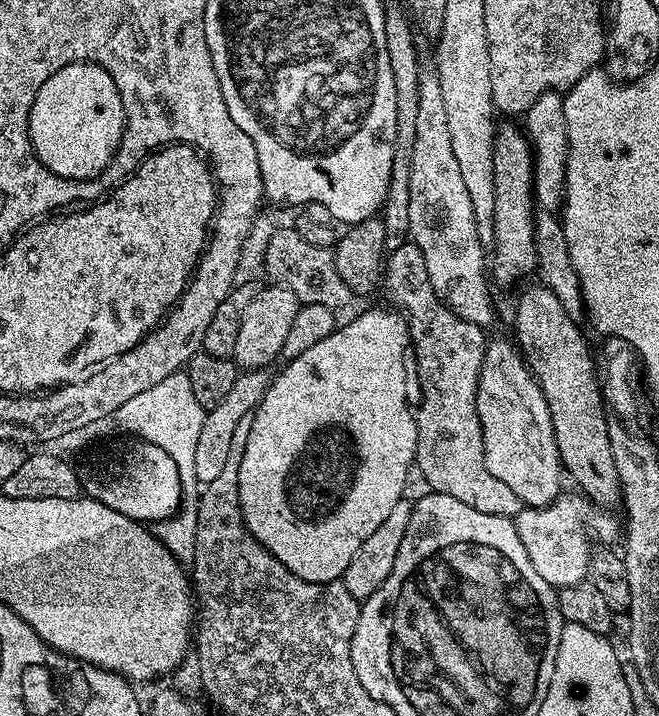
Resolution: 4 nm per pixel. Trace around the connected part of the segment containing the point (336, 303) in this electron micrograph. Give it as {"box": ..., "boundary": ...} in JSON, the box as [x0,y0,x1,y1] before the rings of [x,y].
{"box":[264,226,354,310],"boundary":[[[288,226],[269,238],[264,248],[264,268],[268,271],[267,279],[271,283],[286,286],[286,290],[294,290],[301,304],[341,310],[354,300],[350,286],[346,286],[346,282],[342,282],[342,274],[338,274],[333,249],[310,246],[306,238],[297,234],[295,227]]]}

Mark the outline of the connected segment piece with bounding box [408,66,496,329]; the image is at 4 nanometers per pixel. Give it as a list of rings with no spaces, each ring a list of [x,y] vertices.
[[[432,66],[421,67],[418,78],[418,119],[414,126],[414,154],[410,162],[408,230],[411,243],[416,244],[418,250],[422,250],[422,258],[426,258],[426,274],[430,274],[434,294],[438,294],[441,302],[458,314],[458,318],[487,329],[496,316],[496,308],[488,289],[486,248],[478,238],[474,206],[470,206],[466,182],[462,182],[462,173],[454,158],[442,86],[438,86],[438,74]]]

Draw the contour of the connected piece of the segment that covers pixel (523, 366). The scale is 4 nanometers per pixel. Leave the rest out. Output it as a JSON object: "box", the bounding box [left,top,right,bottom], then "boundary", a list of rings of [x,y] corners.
{"box":[476,339,562,508],"boundary":[[[489,339],[484,346],[484,361],[476,391],[478,418],[484,431],[482,434],[484,461],[486,470],[490,470],[490,474],[494,474],[494,478],[506,482],[506,486],[510,486],[510,490],[514,490],[521,505],[542,508],[550,502],[554,502],[562,491],[562,485],[560,485],[562,465],[558,454],[558,442],[554,438],[550,410],[546,406],[546,398],[542,394],[540,384],[533,376],[519,347],[511,339],[508,340]]]}

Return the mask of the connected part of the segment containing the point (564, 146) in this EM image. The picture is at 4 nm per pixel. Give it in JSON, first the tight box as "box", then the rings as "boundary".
{"box":[523,92,568,213],"boundary":[[[558,92],[542,94],[523,113],[523,131],[532,145],[534,169],[532,178],[534,196],[539,207],[546,212],[559,213],[564,206],[564,191],[566,190],[566,162],[568,161],[568,135],[566,134],[566,110],[564,96]]]}

